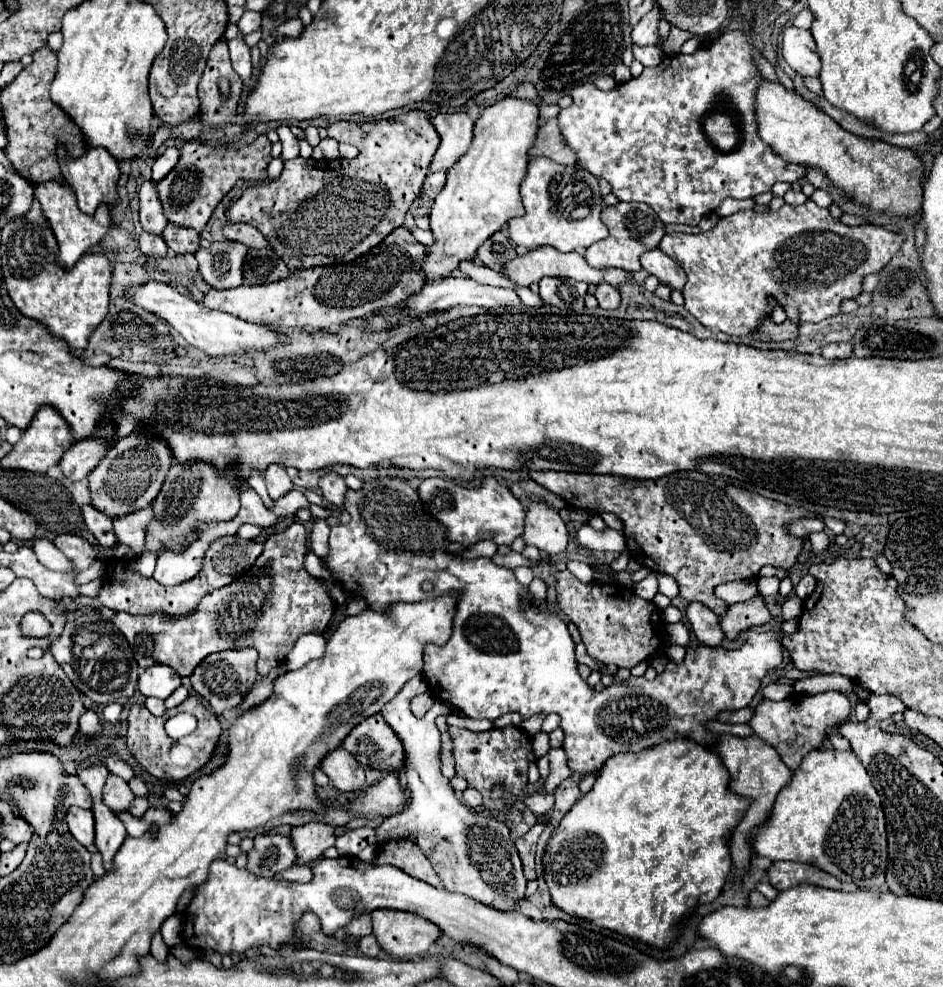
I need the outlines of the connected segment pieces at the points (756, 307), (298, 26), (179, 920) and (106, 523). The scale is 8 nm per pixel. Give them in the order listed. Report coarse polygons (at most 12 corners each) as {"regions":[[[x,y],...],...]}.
{"regions":[[[814,201],[664,235],[684,307],[748,335],[822,321],[904,235]],[[298,17],[278,27],[282,35],[296,37],[304,25]],[[180,913],[162,923],[162,933],[166,945],[180,945],[183,917]],[[82,505],[86,527],[98,535],[98,543],[116,543],[112,519],[92,505]]]}

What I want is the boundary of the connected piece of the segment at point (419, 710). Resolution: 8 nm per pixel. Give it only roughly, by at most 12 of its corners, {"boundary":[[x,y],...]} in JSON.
{"boundary":[[430,693],[412,699],[412,713],[422,717],[432,705]]}

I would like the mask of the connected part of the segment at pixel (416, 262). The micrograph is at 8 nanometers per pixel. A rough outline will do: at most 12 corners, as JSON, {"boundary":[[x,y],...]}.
{"boundary":[[398,227],[352,263],[212,289],[202,305],[322,331],[404,303],[426,247]]}

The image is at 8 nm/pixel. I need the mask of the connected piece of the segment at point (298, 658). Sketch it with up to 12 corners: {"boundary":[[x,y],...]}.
{"boundary":[[302,635],[288,653],[284,667],[298,669],[320,657],[326,639]]}

